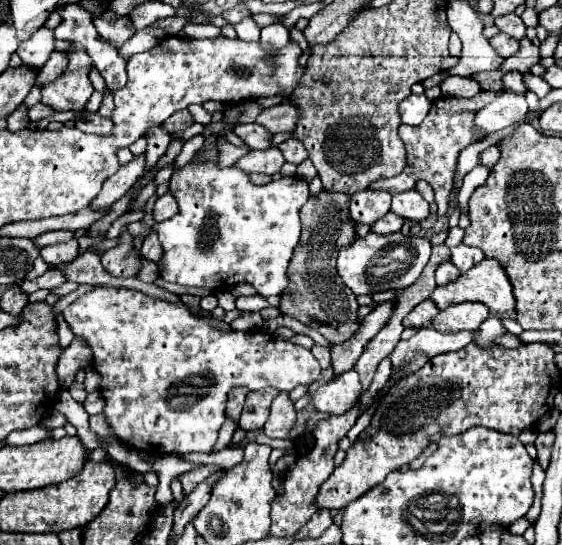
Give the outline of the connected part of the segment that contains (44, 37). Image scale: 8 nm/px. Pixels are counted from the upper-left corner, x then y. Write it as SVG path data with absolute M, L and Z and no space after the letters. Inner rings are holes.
M46 26L40 28L38 32L34 32L32 38L22 42L20 48L16 50L16 54L22 58L22 64L36 72L40 72L44 68L44 64L48 62L52 52L54 52L54 34Z

